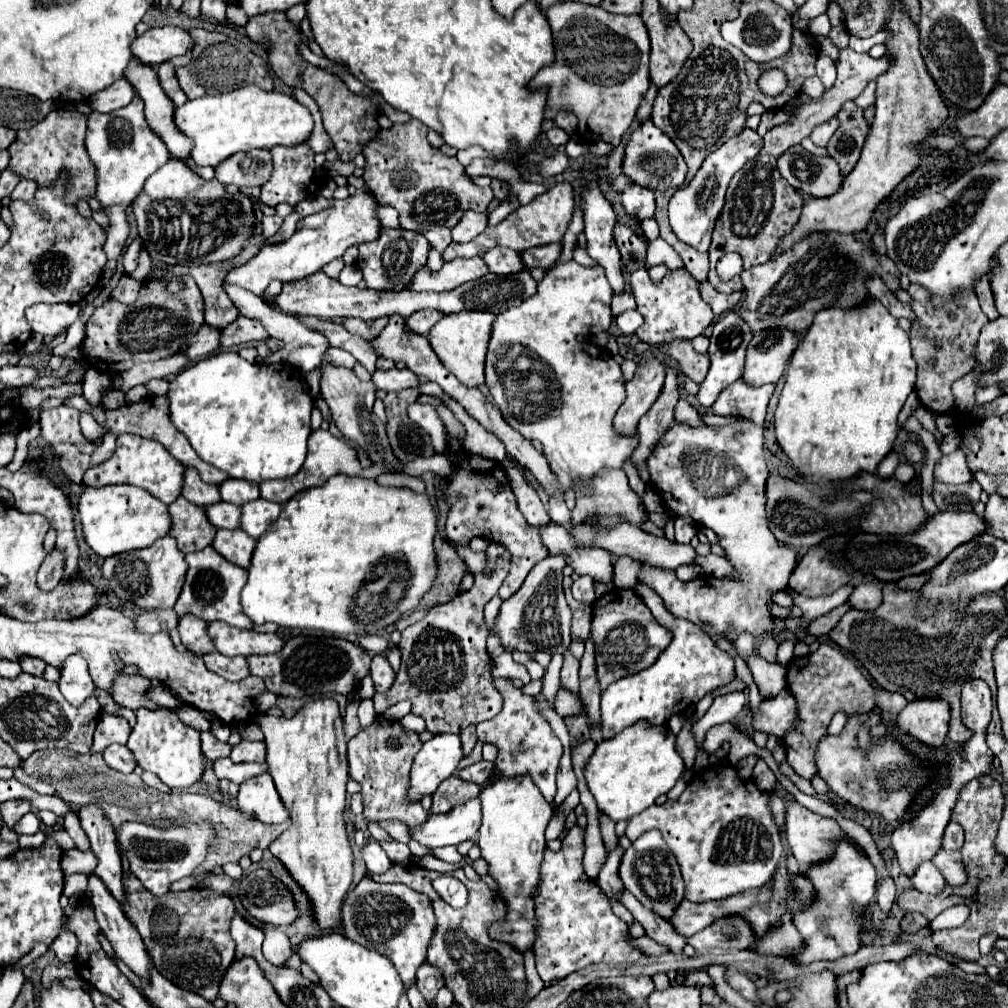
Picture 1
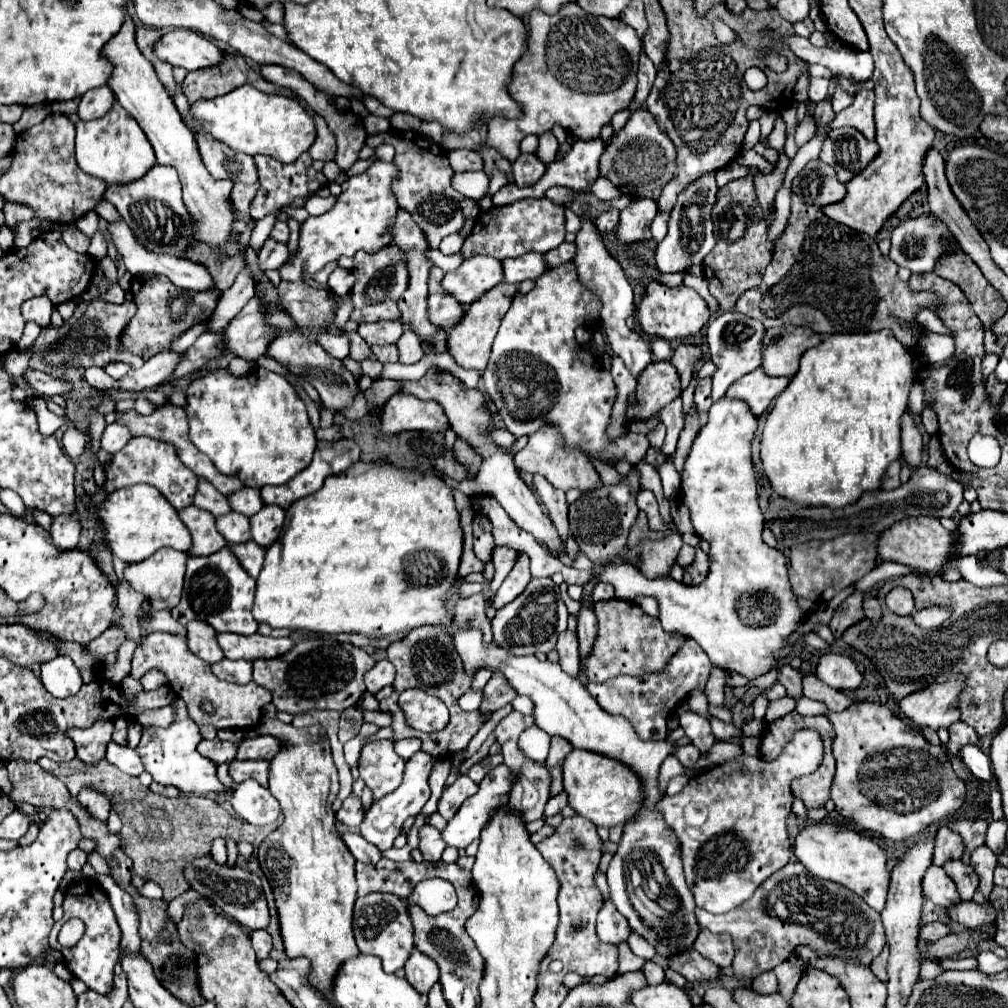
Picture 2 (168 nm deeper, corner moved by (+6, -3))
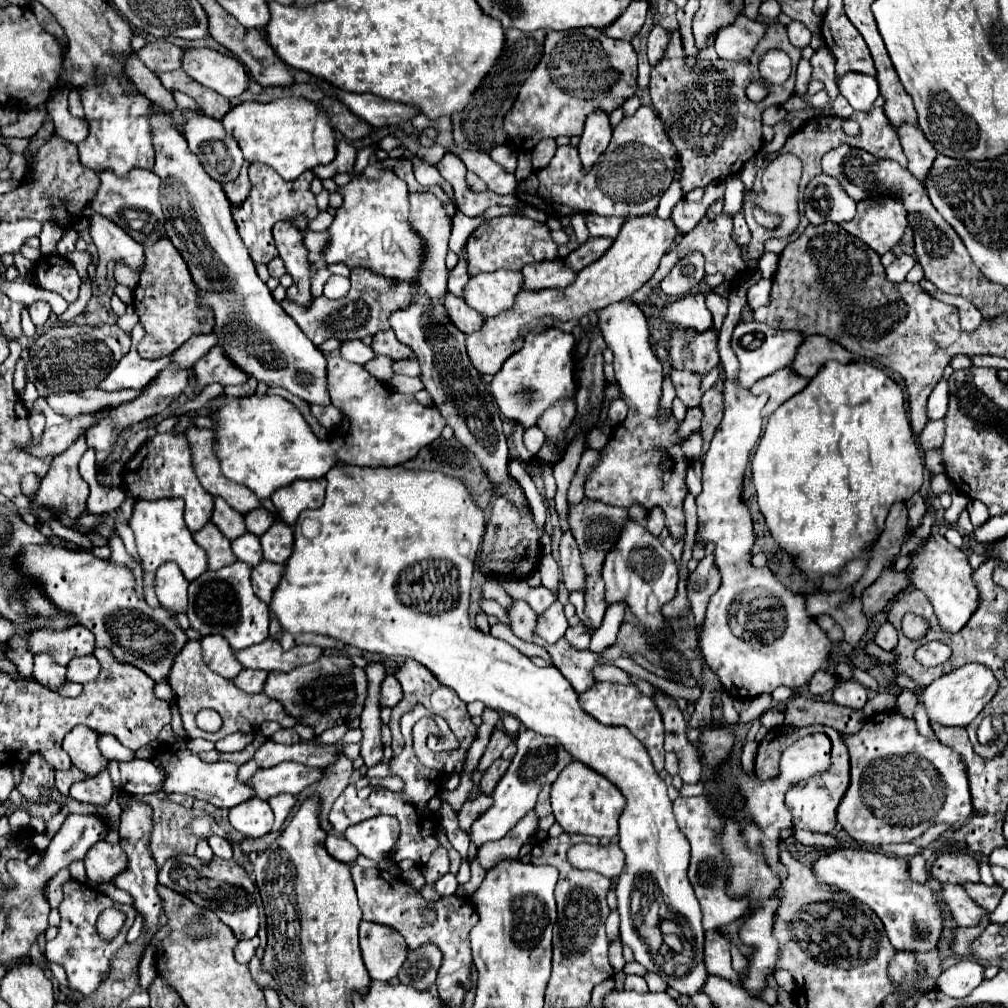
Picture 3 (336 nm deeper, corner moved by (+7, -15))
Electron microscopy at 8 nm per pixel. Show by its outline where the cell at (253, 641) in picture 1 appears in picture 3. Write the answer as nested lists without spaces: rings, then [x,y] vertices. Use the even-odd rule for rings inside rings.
[[[265,639],[259,645],[251,645],[243,651],[235,651],[235,659],[239,659],[239,663],[247,669],[291,671],[299,665],[313,663],[321,653],[323,649],[313,645],[297,645],[289,651],[283,651],[277,641]]]

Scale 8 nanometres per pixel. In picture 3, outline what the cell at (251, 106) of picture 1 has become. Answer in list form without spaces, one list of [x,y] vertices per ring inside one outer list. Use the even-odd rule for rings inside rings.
[[[285,97],[285,99],[279,99],[279,101],[271,101],[271,103],[249,103],[247,101],[247,103],[235,105],[221,119],[221,123],[225,127],[225,133],[231,135],[239,143],[245,161],[269,165],[287,181],[297,179],[303,171],[313,169],[315,165],[321,165],[321,163],[325,165],[335,157],[335,133],[333,133],[333,127],[329,125],[327,117],[307,99],[299,99],[299,97],[289,99],[289,97]]]

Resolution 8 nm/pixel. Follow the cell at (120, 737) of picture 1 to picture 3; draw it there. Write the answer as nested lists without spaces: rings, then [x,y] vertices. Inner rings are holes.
[[[77,725],[63,741],[63,749],[69,753],[73,765],[89,777],[99,775],[107,765],[107,759],[101,755],[97,745],[99,737],[101,735],[91,731],[89,727]]]

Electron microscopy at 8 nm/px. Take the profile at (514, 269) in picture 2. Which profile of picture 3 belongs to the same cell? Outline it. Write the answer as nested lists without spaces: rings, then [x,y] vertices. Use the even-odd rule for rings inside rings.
[[[561,259],[529,263],[527,267],[521,269],[521,275],[523,275],[525,291],[561,289],[561,287],[567,287],[575,279],[575,273],[567,269]]]

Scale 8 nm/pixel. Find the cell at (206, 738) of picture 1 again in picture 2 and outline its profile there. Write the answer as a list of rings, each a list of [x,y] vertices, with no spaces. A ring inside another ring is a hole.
[[[212,739],[212,741],[202,741],[198,745],[198,751],[216,761],[216,763],[226,763],[226,761],[232,761],[236,757],[236,749],[238,749],[238,743],[230,743],[230,741],[220,741],[220,739]]]

